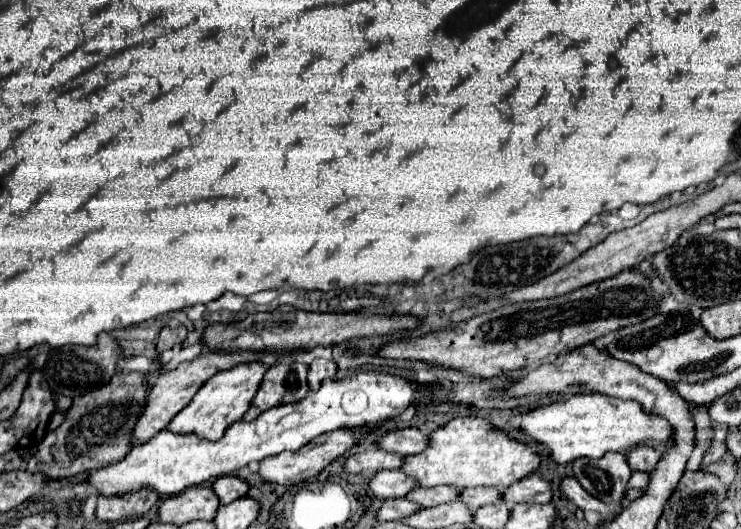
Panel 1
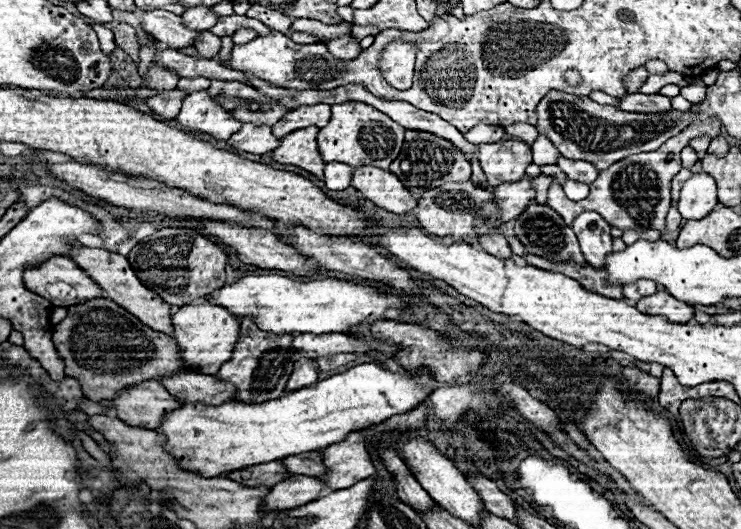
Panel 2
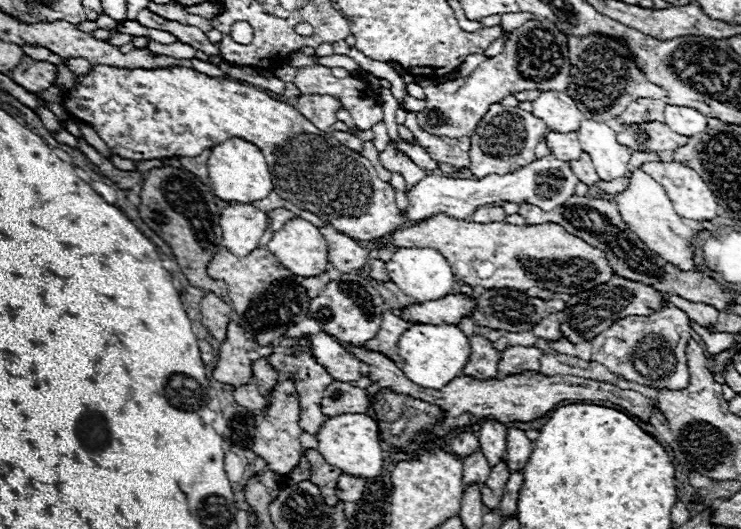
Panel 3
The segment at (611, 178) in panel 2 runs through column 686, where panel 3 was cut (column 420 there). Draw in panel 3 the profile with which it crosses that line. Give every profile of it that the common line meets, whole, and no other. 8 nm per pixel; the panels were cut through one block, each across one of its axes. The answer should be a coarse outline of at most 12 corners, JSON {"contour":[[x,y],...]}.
{"contour":[[408,112],[406,128],[436,162],[470,166],[470,138],[440,138],[418,126]]}

